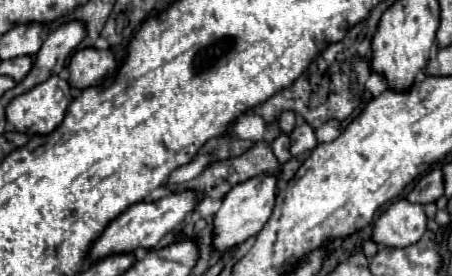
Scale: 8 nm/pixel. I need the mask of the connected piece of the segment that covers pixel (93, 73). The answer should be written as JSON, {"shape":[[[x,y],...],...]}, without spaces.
{"shape":[[[79,49],[69,63],[69,83],[77,89],[91,85],[101,85],[103,79],[109,79],[117,71],[117,61],[111,49]]]}

